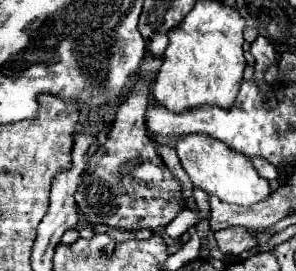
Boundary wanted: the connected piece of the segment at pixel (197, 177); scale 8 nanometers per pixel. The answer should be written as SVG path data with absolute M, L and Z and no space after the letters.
M188 134L178 138L176 152L182 162L182 168L190 176L192 184L208 192L210 196L218 196L224 202L232 202L240 206L252 206L256 202L264 202L272 196L270 182L262 178L250 160L234 150L230 150L224 142L206 136L206 134Z

